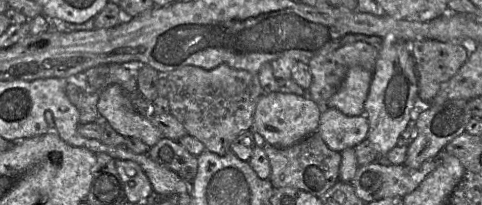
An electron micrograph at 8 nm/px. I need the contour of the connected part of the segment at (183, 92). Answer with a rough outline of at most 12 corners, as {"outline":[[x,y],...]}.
{"outline":[[227,65],[160,73],[169,113],[226,155],[251,129],[257,73]]}

